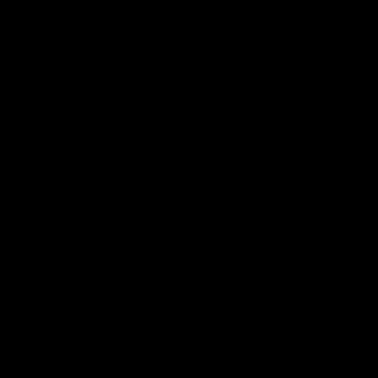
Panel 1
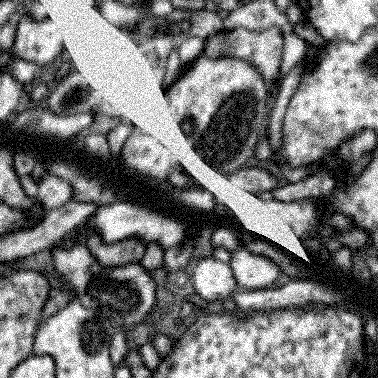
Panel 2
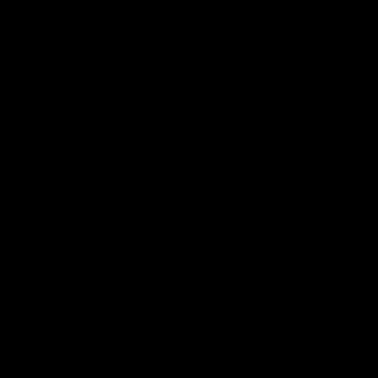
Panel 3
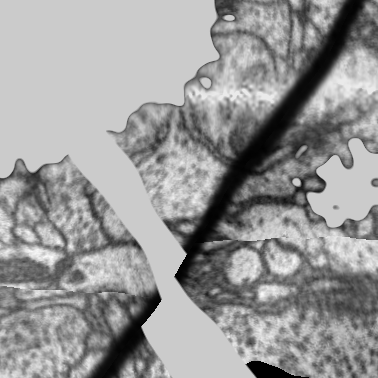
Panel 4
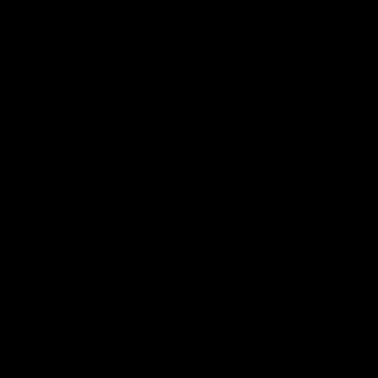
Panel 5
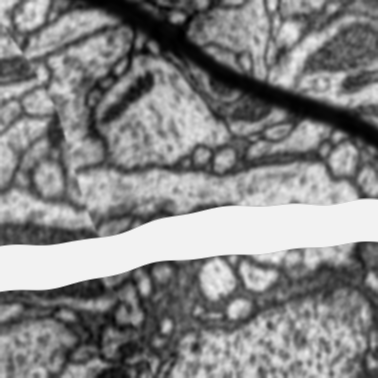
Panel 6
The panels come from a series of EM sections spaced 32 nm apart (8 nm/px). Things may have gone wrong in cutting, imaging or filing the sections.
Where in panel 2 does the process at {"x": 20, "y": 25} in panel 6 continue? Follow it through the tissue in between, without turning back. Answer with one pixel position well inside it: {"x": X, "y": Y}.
{"x": 0, "y": 104}

